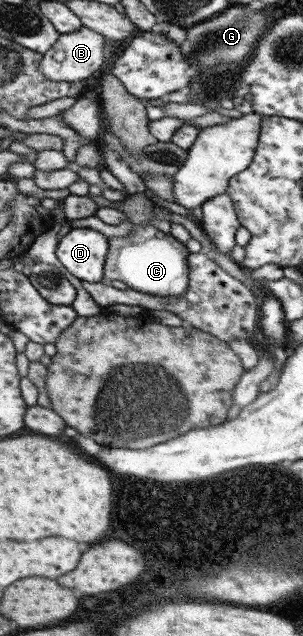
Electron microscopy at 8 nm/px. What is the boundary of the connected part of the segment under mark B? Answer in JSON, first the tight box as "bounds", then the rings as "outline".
{"bounds":[37,26,108,82],"outline":[[[80,26],[74,32],[59,34],[56,42],[43,52],[37,70],[45,78],[54,82],[76,82],[90,78],[104,62],[104,42],[108,42],[100,34]]]}

